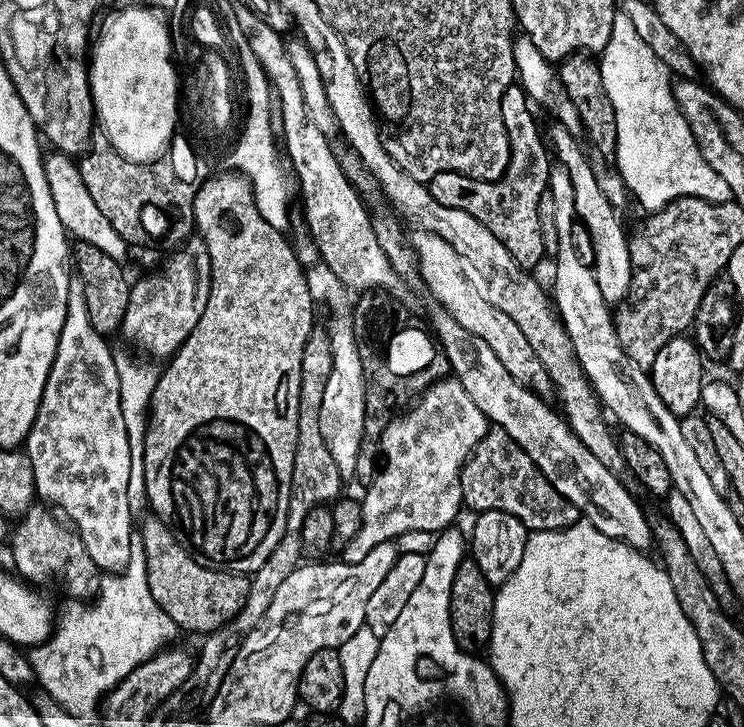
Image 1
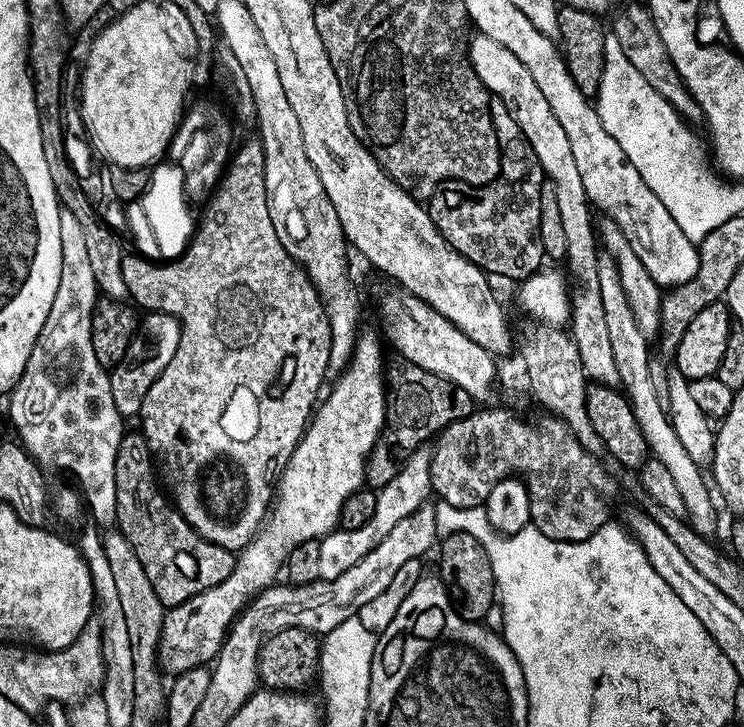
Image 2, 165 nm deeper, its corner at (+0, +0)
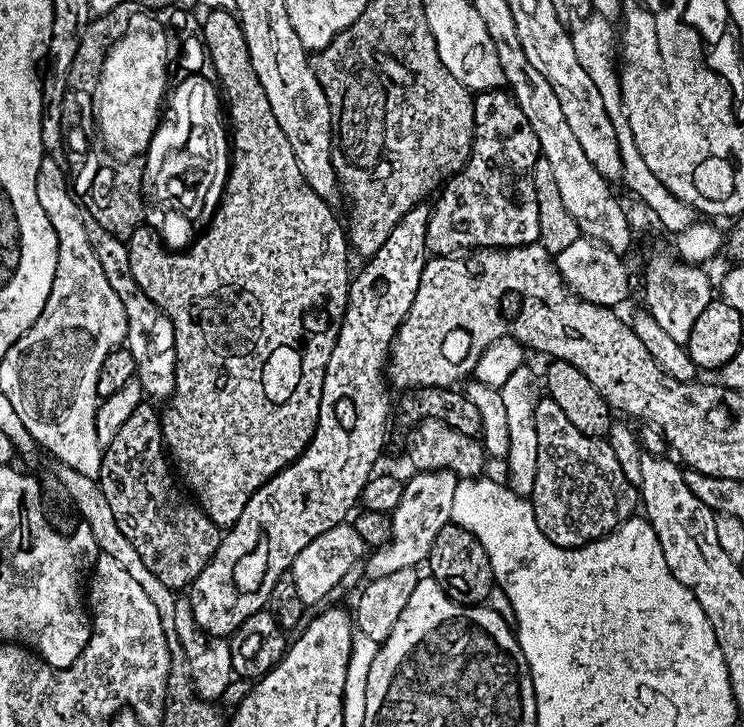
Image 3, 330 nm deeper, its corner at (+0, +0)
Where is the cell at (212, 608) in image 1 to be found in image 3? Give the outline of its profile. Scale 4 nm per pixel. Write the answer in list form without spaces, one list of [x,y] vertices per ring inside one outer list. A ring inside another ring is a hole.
[[[142,402],[114,434],[114,442],[103,449],[98,483],[102,494],[106,494],[106,502],[110,502],[118,530],[130,538],[138,558],[146,562],[146,570],[165,581],[169,588],[180,590],[183,584],[191,585],[212,559],[213,545],[208,545],[204,536],[217,535],[218,529],[203,508],[191,499],[184,500],[176,489],[177,477],[164,447],[162,416],[148,404],[151,403]]]

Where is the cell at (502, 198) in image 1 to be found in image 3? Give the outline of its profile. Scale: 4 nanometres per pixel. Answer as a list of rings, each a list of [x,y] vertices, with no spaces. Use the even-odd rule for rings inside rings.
[[[485,88],[475,93],[472,105],[477,133],[496,132],[496,164],[484,156],[469,159],[453,180],[439,189],[428,218],[428,251],[436,256],[451,256],[461,250],[520,248],[539,238],[532,181],[535,162],[542,156],[538,138],[511,91]]]

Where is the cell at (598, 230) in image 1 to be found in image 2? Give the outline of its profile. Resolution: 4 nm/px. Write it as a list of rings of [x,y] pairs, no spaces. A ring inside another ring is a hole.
[[[607,254],[601,255],[598,262],[598,286],[602,294],[602,314],[606,318],[606,330],[610,333],[610,350],[614,354],[619,387],[632,405],[634,418],[648,443],[649,453],[658,462],[662,462],[670,478],[674,478],[674,486],[684,503],[687,523],[697,536],[708,538],[716,528],[716,508],[712,505],[713,493],[708,484],[704,485],[706,476],[705,473],[704,476],[700,473],[703,472],[701,465],[696,464],[694,458],[690,458],[690,454],[686,454],[682,442],[678,442],[678,434],[674,434],[674,426],[662,401],[661,393],[660,396],[656,393],[656,384],[652,381],[652,366],[648,362],[649,339],[643,336],[634,322],[634,313],[630,310],[626,294],[623,293],[616,264]]]

